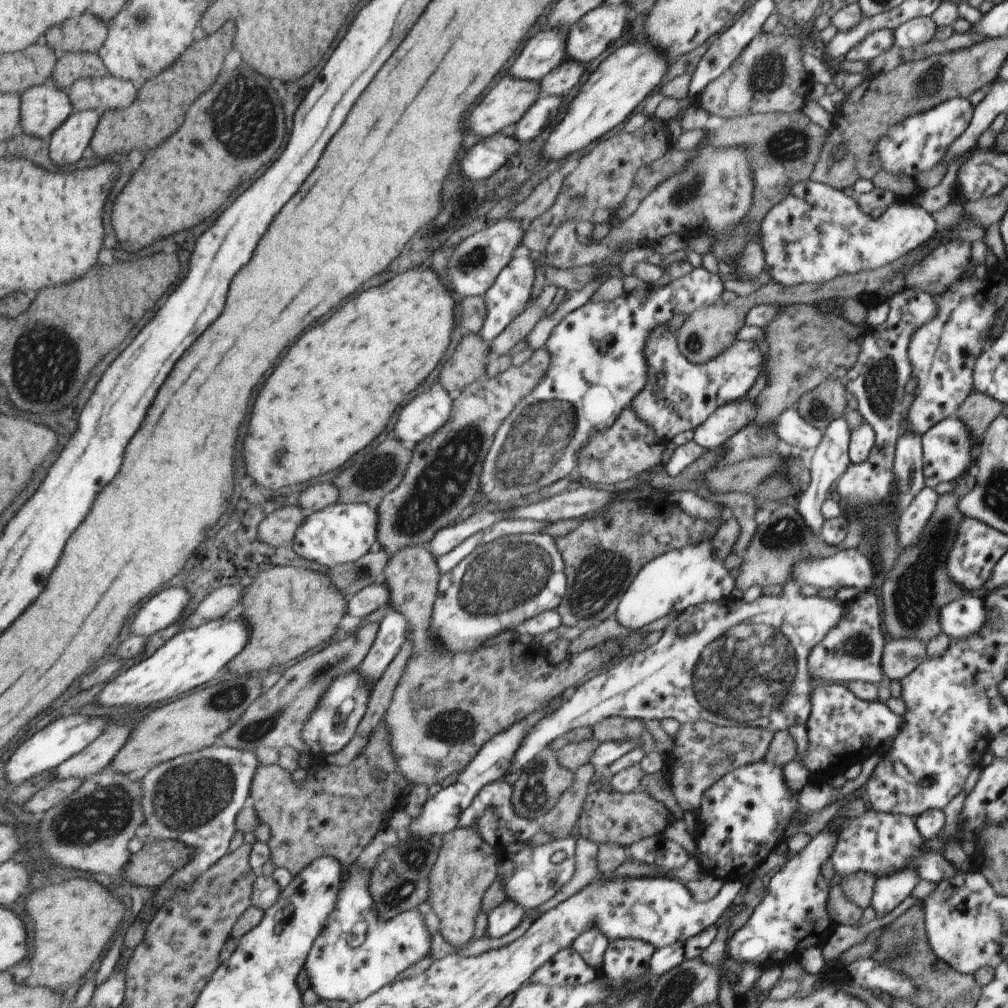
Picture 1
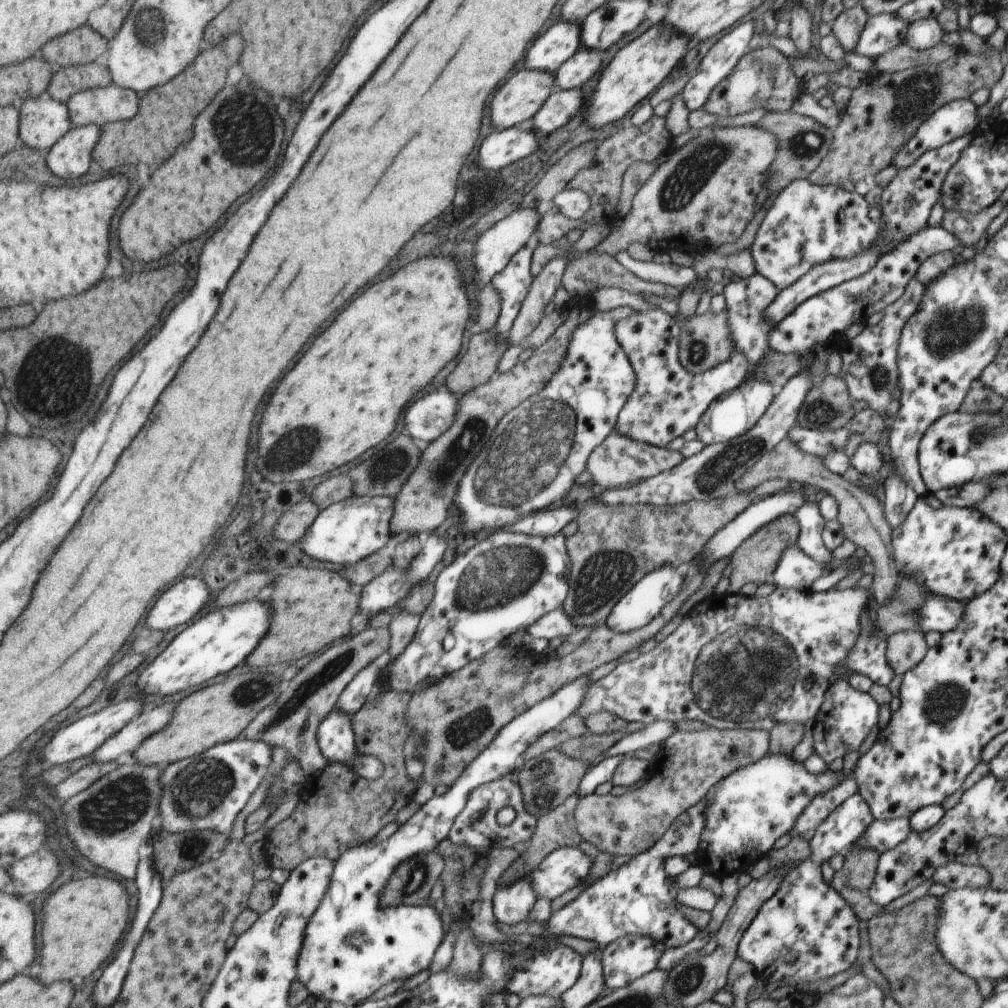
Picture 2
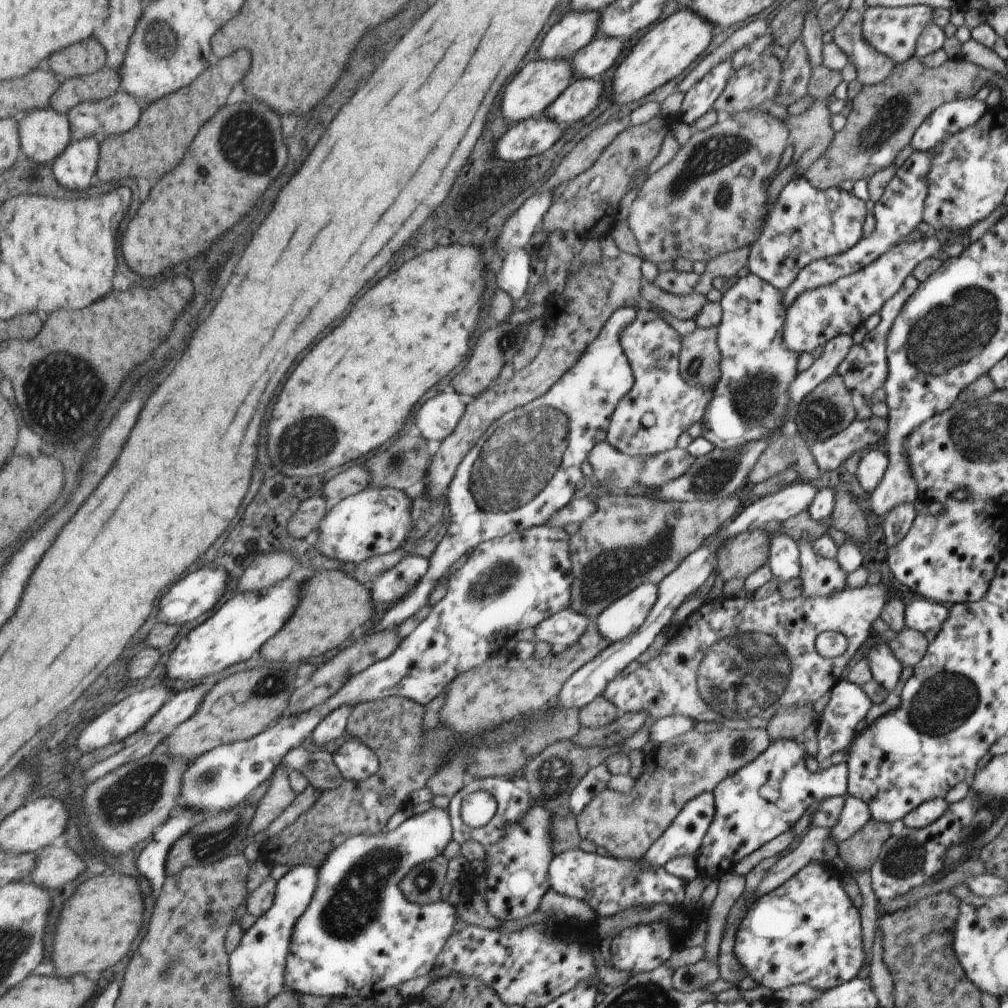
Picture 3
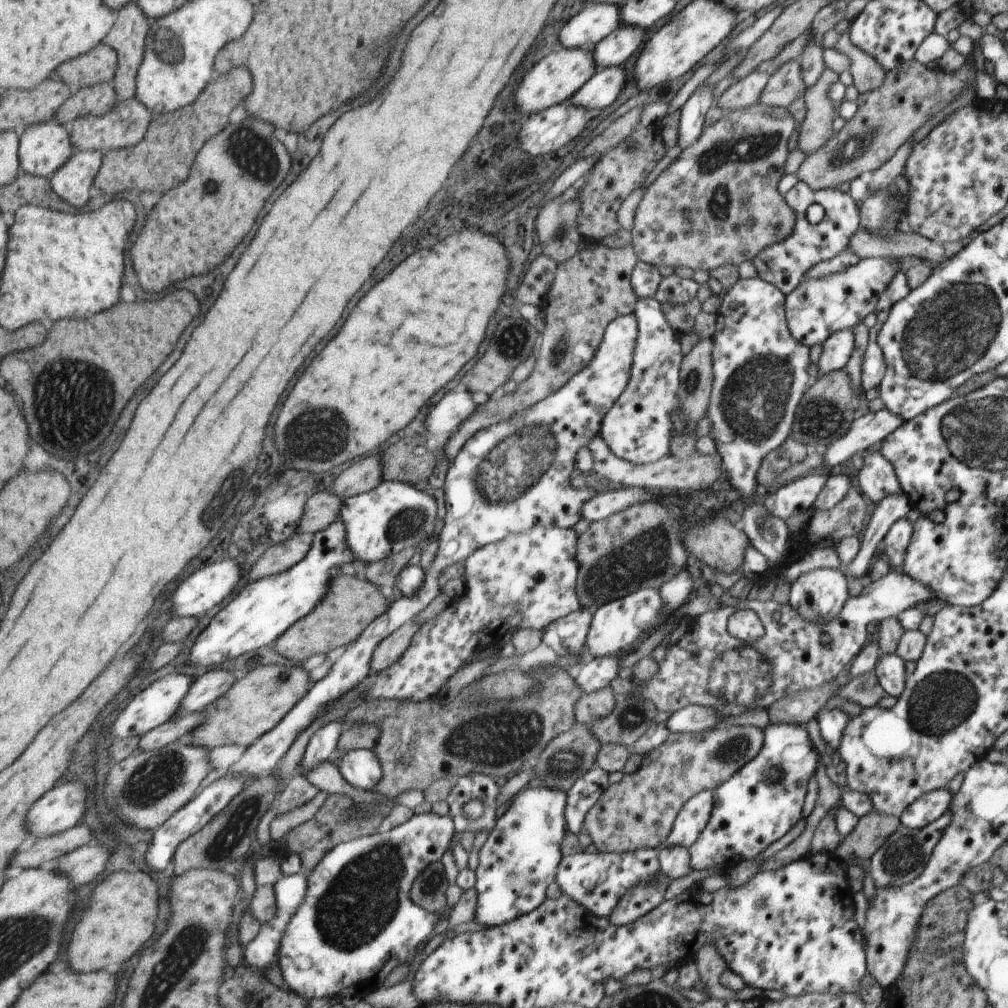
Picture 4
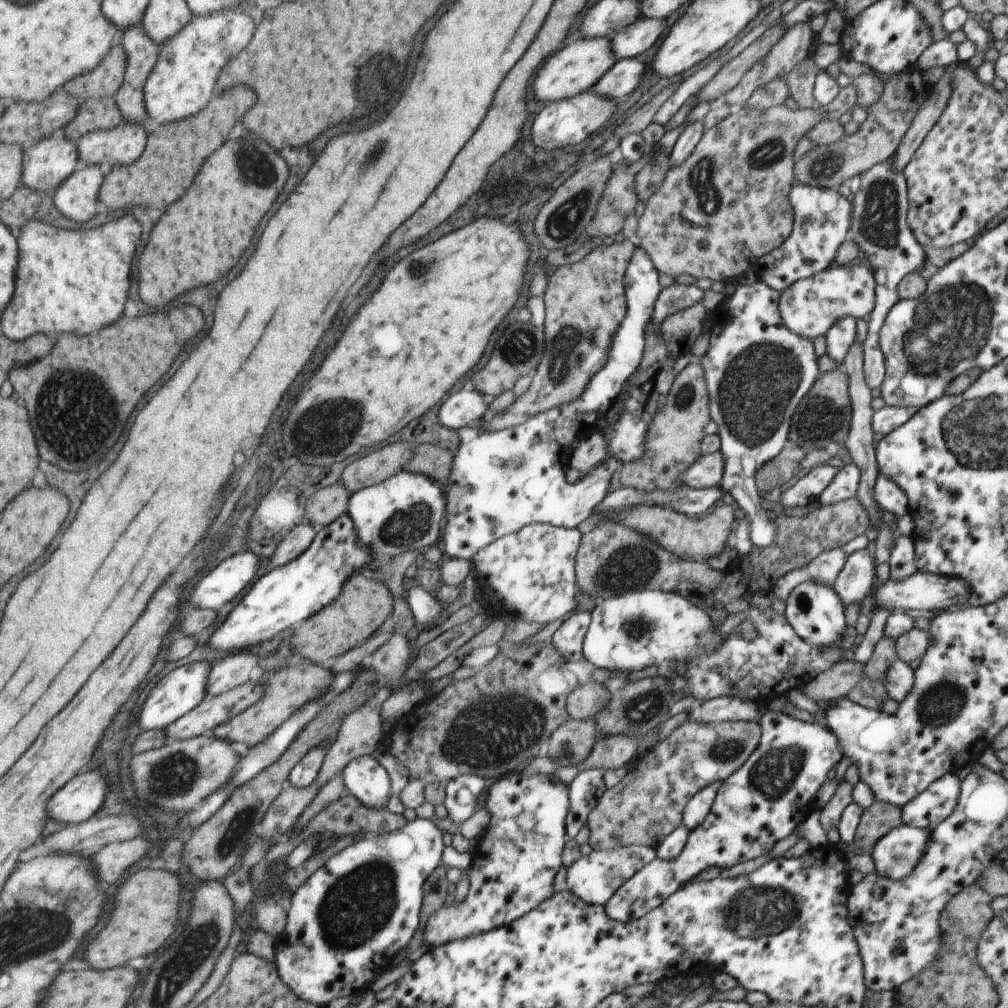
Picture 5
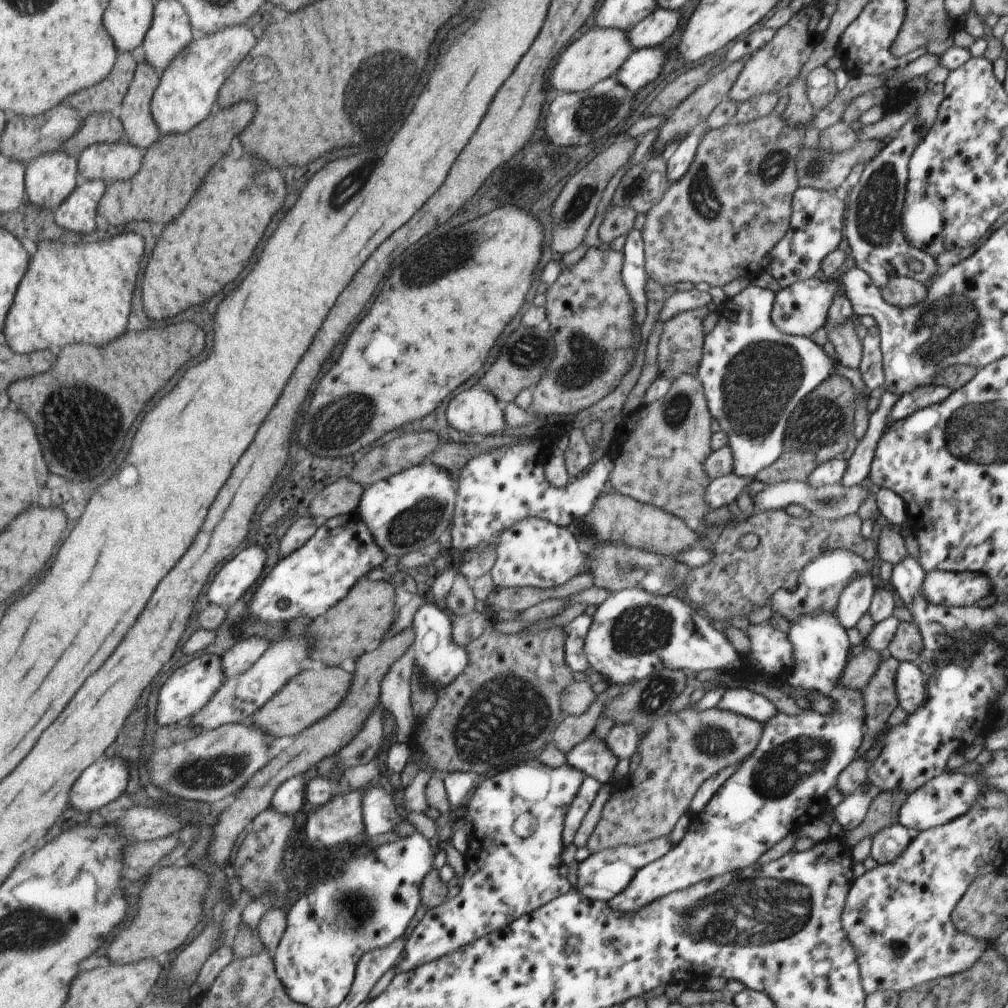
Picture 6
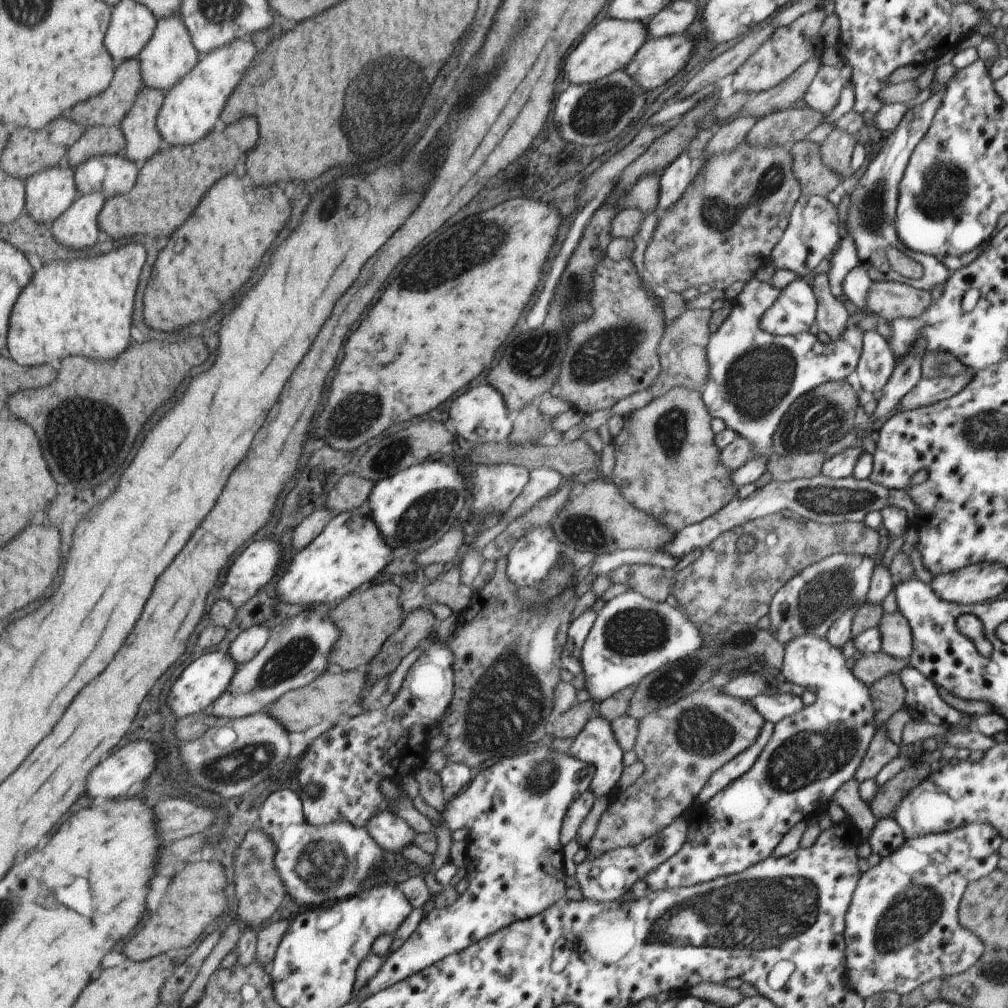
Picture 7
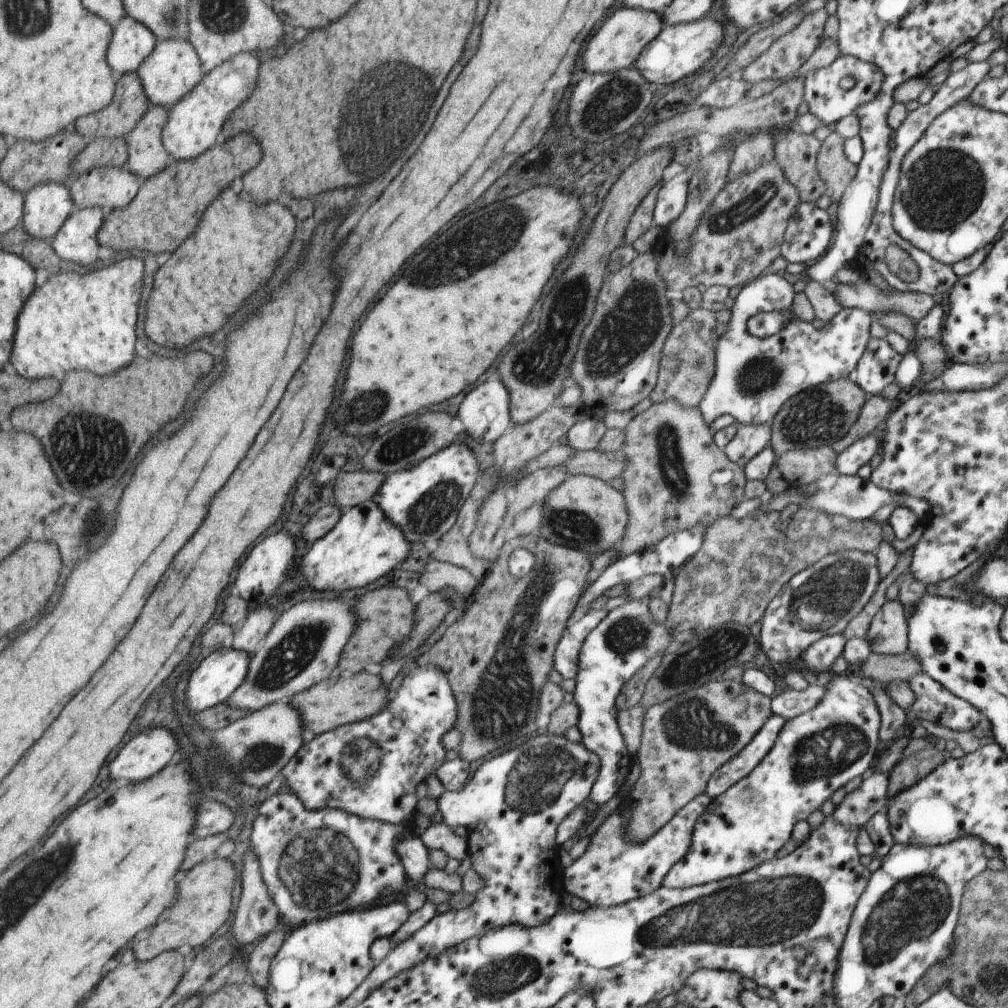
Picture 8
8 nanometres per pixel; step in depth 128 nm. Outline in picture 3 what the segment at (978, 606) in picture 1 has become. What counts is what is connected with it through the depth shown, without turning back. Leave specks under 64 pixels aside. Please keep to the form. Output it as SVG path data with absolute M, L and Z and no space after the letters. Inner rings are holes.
M912 596L905 606L905 627L919 632L926 632L932 628L939 630L948 618L950 610L942 604L929 602L924 597Z

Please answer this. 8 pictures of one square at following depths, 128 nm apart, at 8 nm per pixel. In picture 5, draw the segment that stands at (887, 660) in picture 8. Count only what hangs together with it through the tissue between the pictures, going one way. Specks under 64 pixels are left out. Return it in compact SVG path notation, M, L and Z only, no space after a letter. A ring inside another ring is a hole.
M842 660L808 683L802 691L816 703L821 700L845 698L855 687L858 687L864 674L864 666L865 664L858 664L854 660Z

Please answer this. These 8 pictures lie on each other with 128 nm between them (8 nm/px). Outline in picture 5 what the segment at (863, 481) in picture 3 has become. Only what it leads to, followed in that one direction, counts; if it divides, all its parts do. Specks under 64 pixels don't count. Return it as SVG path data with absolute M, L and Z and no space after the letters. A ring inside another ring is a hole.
M879 473L874 484L874 500L882 511L888 511L898 518L910 513L906 494L888 476Z

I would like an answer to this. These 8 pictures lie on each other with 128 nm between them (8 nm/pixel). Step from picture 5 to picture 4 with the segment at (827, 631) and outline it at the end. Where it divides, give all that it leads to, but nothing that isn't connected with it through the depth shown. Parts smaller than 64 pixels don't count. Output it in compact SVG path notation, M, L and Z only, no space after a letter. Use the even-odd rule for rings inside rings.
M841 569L804 572L790 586L788 603L808 622L834 620L849 598L846 574Z

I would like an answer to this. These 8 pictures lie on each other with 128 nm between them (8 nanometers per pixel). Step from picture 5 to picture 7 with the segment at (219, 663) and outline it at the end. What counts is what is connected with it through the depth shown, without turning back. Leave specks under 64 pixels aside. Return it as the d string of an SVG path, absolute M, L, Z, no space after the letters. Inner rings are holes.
M267 625L252 626L240 632L237 639L231 644L230 653L240 666L244 666L264 650L270 637L270 628Z

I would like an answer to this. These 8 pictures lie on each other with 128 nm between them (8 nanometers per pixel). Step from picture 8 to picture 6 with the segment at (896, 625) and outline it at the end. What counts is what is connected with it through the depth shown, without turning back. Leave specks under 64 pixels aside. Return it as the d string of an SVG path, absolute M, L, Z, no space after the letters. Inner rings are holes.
M902 621L896 629L887 648L887 654L897 658L900 662L916 663L922 654L923 636L914 623Z

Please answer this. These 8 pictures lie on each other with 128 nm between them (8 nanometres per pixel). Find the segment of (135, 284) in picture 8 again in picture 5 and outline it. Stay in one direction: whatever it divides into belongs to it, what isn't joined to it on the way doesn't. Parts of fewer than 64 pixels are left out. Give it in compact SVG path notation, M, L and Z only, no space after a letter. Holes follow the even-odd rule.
M126 216L86 231L66 230L38 220L29 221L19 239L21 263L15 299L1 320L4 334L13 341L28 341L52 330L58 335L62 332L78 332L88 336L100 332L104 326L116 324L126 312L132 288L132 264L142 242L142 234L144 228L134 216Z

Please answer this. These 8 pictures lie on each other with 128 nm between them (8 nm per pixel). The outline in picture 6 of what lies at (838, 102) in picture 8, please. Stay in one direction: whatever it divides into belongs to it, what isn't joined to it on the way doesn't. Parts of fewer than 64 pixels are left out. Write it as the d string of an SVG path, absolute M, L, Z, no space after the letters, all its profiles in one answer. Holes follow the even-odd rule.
M827 65L811 70L805 78L805 91L810 104L817 111L822 110L838 93L835 70Z

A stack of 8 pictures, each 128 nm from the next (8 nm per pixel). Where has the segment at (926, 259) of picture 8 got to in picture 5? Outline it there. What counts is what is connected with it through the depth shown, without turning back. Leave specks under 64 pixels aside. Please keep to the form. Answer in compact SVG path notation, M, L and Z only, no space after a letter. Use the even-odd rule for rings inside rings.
M888 160L875 164L864 174L860 192L851 197L855 201L855 212L850 239L856 242L861 254L870 262L876 280L875 306L868 322L868 337L862 346L863 370L870 389L878 388L885 378L885 357L880 352L879 333L886 316L900 300L899 284L908 274L920 271L927 264L926 252L908 227L906 178L903 172L892 172L892 166Z

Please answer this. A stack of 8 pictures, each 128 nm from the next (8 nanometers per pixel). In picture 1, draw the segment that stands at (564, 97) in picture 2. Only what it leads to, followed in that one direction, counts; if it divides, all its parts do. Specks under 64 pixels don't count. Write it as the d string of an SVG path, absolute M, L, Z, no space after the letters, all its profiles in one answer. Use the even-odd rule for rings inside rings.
M542 94L539 100L536 100L535 105L527 112L527 115L519 121L519 124L516 124L516 129L511 135L512 138L518 140L521 144L528 142L528 140L534 140L538 134L542 134L546 126L549 126L558 114L560 106L562 106L562 98Z

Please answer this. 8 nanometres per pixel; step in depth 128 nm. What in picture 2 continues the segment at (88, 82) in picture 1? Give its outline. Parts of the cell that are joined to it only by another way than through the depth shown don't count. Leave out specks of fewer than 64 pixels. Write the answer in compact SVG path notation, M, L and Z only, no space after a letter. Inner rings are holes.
M115 83L84 90L68 102L74 128L98 124L104 129L110 122L136 118L140 113L141 98L138 92Z

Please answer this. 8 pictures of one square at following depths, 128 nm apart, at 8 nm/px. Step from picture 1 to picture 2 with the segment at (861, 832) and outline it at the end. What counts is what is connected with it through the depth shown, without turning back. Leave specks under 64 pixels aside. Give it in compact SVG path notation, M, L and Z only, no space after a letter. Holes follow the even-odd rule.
M906 818L872 820L867 831L853 844L858 844L858 848L872 848L881 855L904 843L911 832L911 821ZM957 860L948 862L932 874L936 884L942 884L948 889L956 888L985 888L990 887L991 874L980 865L966 865Z

